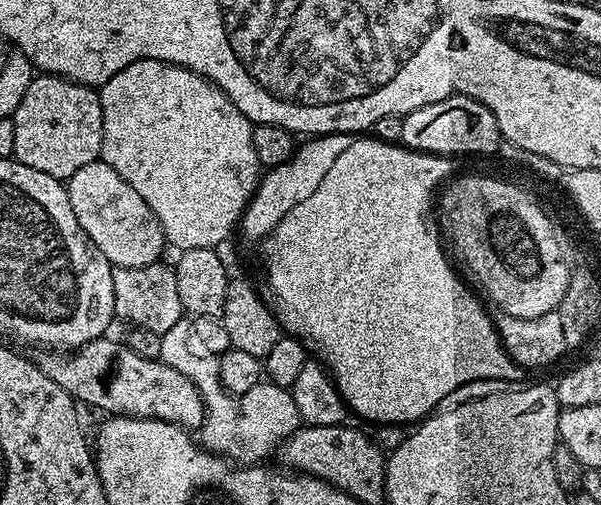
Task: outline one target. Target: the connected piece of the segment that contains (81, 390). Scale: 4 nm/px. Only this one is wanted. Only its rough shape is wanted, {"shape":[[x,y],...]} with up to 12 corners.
{"shape":[[111,336],[37,365],[107,416],[203,421],[177,368]]}

